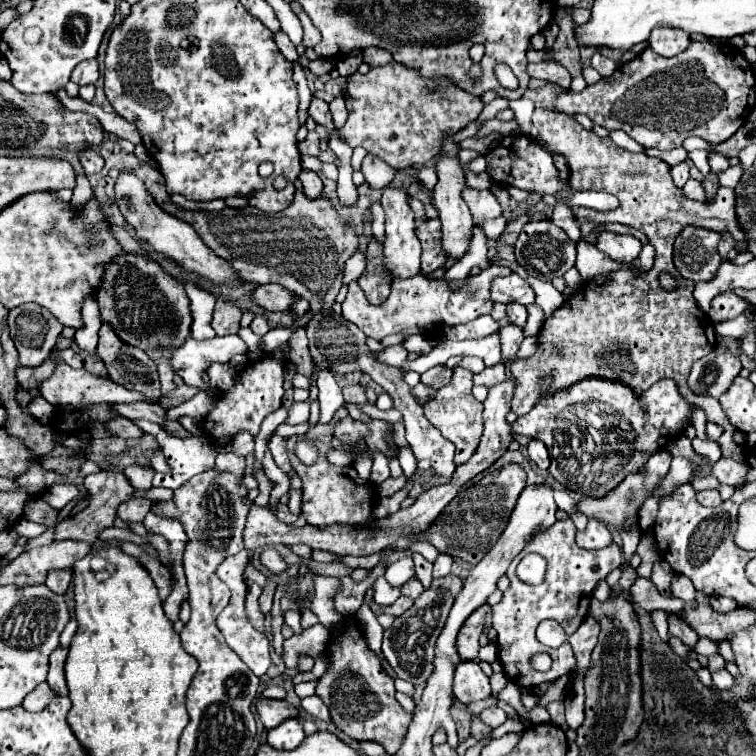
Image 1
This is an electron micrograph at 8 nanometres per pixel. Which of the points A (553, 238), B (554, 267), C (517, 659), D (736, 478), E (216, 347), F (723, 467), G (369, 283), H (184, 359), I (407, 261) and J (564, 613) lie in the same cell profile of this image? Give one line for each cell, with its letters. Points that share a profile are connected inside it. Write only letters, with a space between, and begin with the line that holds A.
A B
C J
D F
E H
G
I

